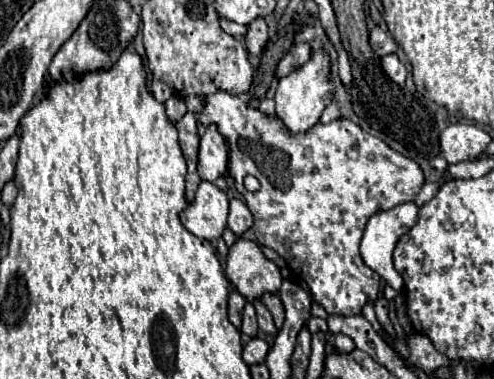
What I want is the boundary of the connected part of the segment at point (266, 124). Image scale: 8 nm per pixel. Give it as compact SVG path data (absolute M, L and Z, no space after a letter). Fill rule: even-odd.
M223 90L205 96L205 106L197 118L205 128L215 124L219 134L229 144L229 174L235 180L237 190L245 196L245 202L253 214L253 232L259 244L273 248L279 256L285 258L289 268L297 272L309 286L313 300L319 302L329 314L343 316L361 314L365 302L377 300L381 278L363 262L359 254L359 240L369 216L379 210L389 210L397 204L415 200L425 182L421 168L413 160L389 148L383 140L365 134L351 120L337 118L329 124L315 124L305 134L293 134L277 116L269 118L259 110L249 108L239 96ZM249 174L261 182L257 192L249 192L243 186L243 178Z

